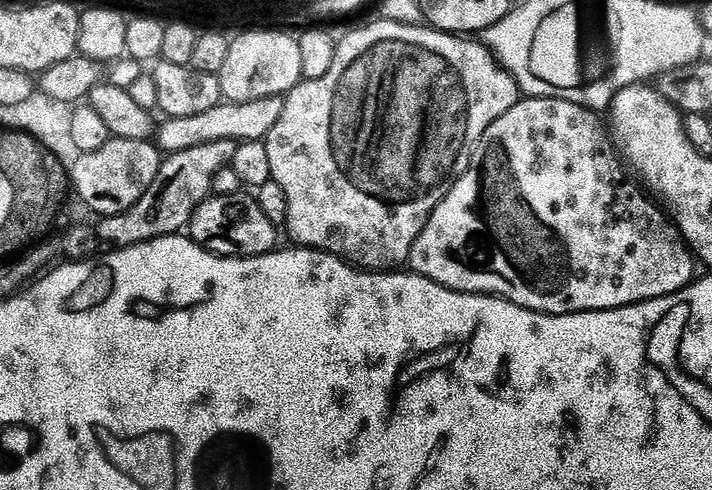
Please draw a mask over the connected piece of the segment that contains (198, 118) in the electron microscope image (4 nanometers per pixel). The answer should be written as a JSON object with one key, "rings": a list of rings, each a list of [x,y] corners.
{"rings":[[[283,96],[258,98],[254,102],[242,102],[241,104],[221,102],[218,106],[214,106],[214,110],[206,110],[191,118],[165,119],[164,125],[161,128],[159,125],[155,129],[154,143],[161,153],[171,154],[182,150],[194,150],[194,146],[202,146],[206,142],[222,142],[223,140],[263,141],[270,134],[270,130],[274,130],[274,122],[278,122],[283,105]]]}

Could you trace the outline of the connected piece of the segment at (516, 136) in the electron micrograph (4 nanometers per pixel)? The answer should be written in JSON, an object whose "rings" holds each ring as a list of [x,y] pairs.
{"rings":[[[541,96],[522,98],[517,104],[510,106],[510,110],[506,110],[506,114],[502,114],[502,118],[498,118],[498,122],[494,122],[471,145],[462,171],[455,177],[452,187],[449,188],[448,193],[444,195],[443,202],[433,210],[432,217],[426,222],[422,234],[414,242],[412,253],[408,255],[408,264],[410,265],[411,271],[415,273],[415,275],[430,278],[434,282],[438,282],[442,286],[446,286],[455,292],[471,292],[478,296],[494,296],[501,300],[509,300],[511,304],[516,304],[519,308],[528,308],[532,312],[545,312],[548,316],[569,316],[570,314],[578,314],[579,312],[605,312],[606,310],[614,310],[615,308],[625,308],[631,304],[641,304],[647,300],[662,298],[663,296],[669,296],[675,292],[680,292],[683,288],[693,283],[692,260],[694,264],[694,253],[692,249],[688,247],[683,236],[681,236],[680,232],[676,229],[676,225],[673,224],[671,219],[666,215],[663,207],[661,207],[655,199],[649,198],[647,195],[644,197],[643,194],[628,181],[629,173],[622,163],[620,153],[616,151],[616,145],[612,142],[609,125],[605,123],[605,121],[603,124],[600,119],[601,117],[593,112],[591,108],[583,108],[574,102],[555,100],[554,98],[542,98]]]}

